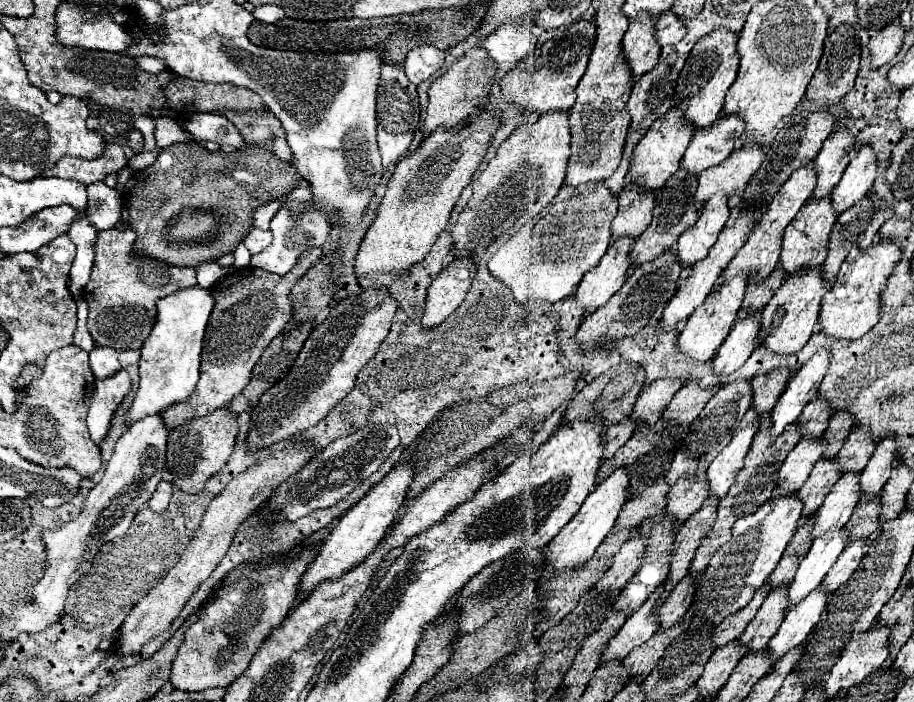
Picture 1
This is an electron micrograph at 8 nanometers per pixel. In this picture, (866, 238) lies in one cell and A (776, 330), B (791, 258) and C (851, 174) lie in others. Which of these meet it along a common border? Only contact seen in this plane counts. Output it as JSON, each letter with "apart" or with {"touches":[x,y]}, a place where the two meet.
{"A":{"touches":[823,276]},"B":{"touches":[828,239]},"C":{"touches":[855,202]}}

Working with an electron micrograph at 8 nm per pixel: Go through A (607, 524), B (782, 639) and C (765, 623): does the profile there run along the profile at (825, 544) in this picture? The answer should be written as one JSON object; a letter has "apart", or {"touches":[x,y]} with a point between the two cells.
{"A":"apart","B":{"touches":[805,596]},"C":{"touches":[788,596]}}

